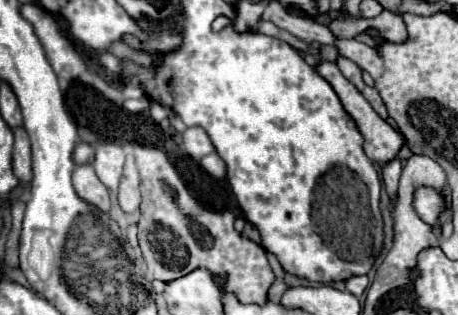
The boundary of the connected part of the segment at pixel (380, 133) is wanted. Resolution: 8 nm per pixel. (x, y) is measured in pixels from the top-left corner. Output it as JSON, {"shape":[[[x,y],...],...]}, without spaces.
{"shape":[[[321,63],[321,65],[317,67],[317,73],[331,83],[331,87],[333,87],[335,93],[339,95],[339,99],[341,99],[345,111],[347,111],[349,117],[357,123],[357,129],[359,129],[359,133],[363,135],[365,155],[367,155],[371,161],[379,163],[379,165],[381,165],[381,163],[387,163],[387,161],[391,161],[391,159],[395,159],[397,153],[399,153],[399,149],[401,149],[401,145],[403,145],[401,133],[395,131],[387,121],[383,121],[383,119],[373,111],[373,107],[367,103],[367,99],[363,99],[363,95],[355,89],[355,85],[343,77],[343,73],[339,71],[339,67],[337,67],[335,63]]]}

